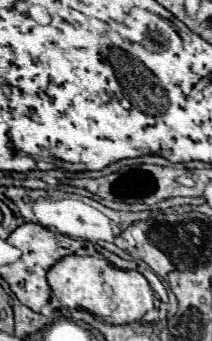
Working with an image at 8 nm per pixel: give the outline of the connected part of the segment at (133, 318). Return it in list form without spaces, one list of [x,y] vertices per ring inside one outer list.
[[[63,257],[57,261],[57,265],[53,265],[53,269],[49,269],[47,281],[63,307],[85,309],[111,325],[137,323],[147,311],[155,307],[155,297],[149,281],[137,271],[117,269],[105,257]]]

